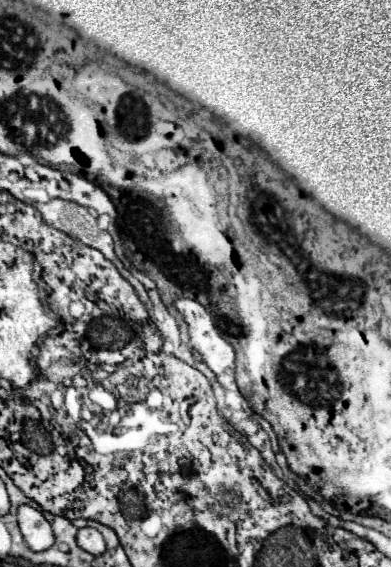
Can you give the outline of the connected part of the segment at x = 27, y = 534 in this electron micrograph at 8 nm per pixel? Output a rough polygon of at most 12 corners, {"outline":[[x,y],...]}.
{"outline":[[18,507],[18,527],[32,551],[54,543],[42,511]]}

